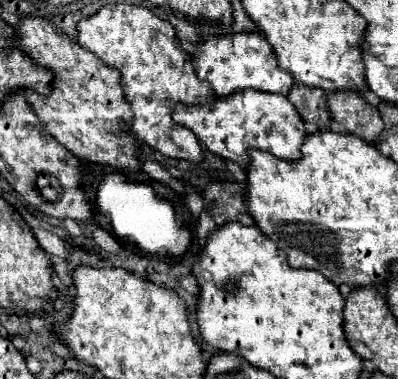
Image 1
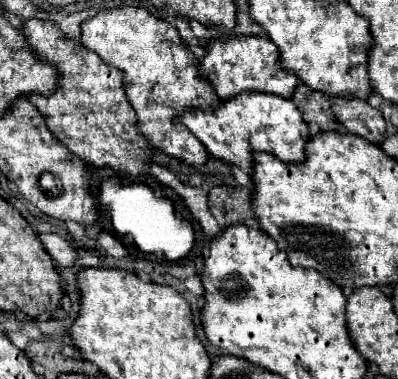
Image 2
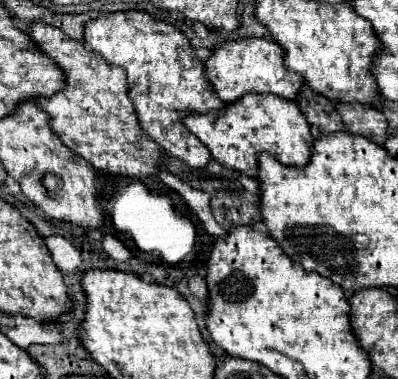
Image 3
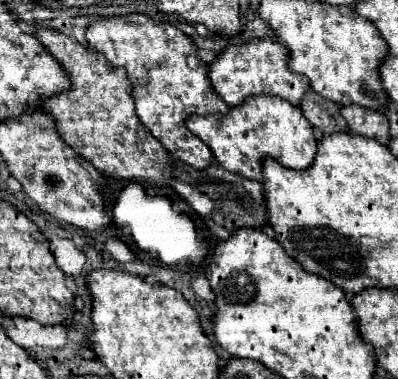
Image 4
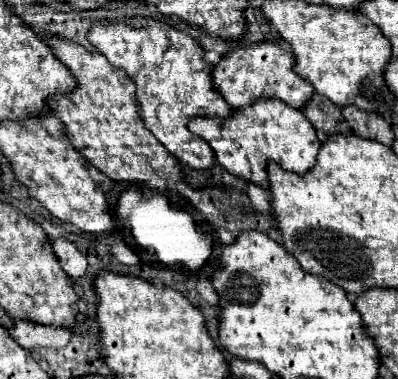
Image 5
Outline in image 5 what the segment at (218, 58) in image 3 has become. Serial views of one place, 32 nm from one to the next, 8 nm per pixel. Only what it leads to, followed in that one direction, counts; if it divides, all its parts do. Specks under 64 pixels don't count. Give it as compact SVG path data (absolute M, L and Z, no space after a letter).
M258 42L252 46L234 48L226 56L222 56L222 60L212 70L212 80L214 88L234 108L248 106L256 98L266 96L266 98L280 98L292 108L300 110L314 94L314 88L312 84L308 84L308 80L298 76L292 70L292 66L294 66L294 56L290 48L280 46L278 42Z

